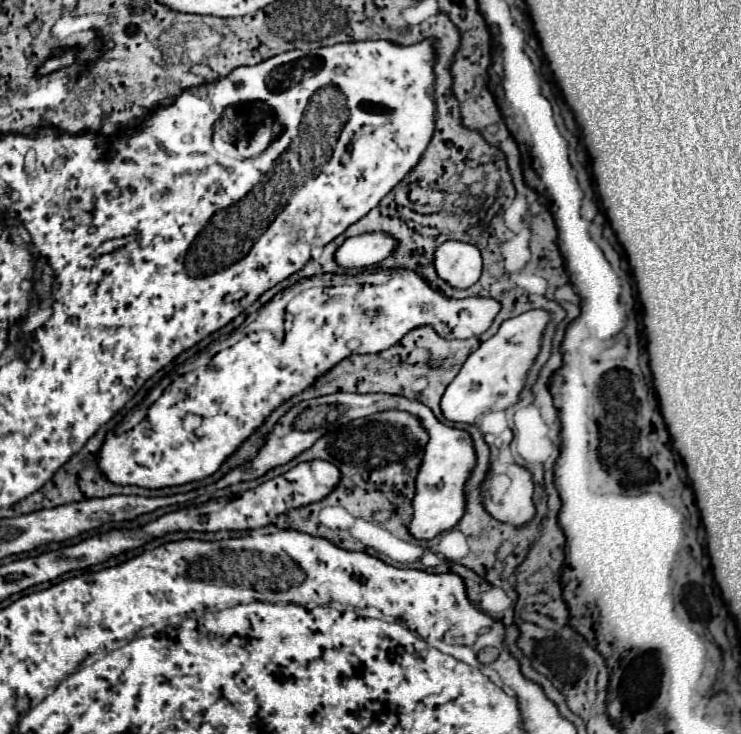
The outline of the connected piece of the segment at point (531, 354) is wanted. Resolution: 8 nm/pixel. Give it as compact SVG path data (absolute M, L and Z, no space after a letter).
M524 312L516 318L502 322L500 330L480 348L468 356L466 364L454 378L452 386L446 388L442 396L442 414L446 420L454 423L477 424L482 414L494 410L506 410L514 402L518 402L518 394L524 386L524 378L528 368L538 356L540 338L546 328L550 314L546 312Z

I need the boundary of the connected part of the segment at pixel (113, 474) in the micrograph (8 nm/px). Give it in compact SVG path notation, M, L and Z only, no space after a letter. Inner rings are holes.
M364 270L362 274L358 276L348 276L348 274L330 274L325 273L321 275L315 275L310 278L302 279L298 283L282 290L275 295L269 302L259 308L256 312L248 315L244 323L236 330L226 336L222 336L219 339L213 341L208 347L201 352L198 356L199 359L208 364L208 357L213 357L210 360L208 366L204 368L198 368L190 374L184 374L184 376L178 376L166 390L164 394L150 406L146 418L136 426L132 428L130 432L124 432L124 434L114 434L110 432L106 436L106 446L102 446L100 450L100 458L98 458L98 464L102 466L102 470L106 470L106 478L110 478L110 482L118 482L118 484L134 484L134 486L142 486L142 488L166 488L166 486L180 486L180 484L186 484L186 482L194 482L194 480L202 480L210 474L214 474L220 464L268 418L268 414L278 408L284 400L300 394L302 390L306 390L314 378L318 378L318 374L324 374L326 370L330 370L330 366L336 366L340 360L344 360L346 356L350 354L370 354L370 352L382 352L390 346L394 346L394 342L400 342L400 338L410 332L412 328L418 328L418 326L424 326L424 324L430 324L432 328L436 328L436 332L446 338L446 340L460 340L460 338L472 338L472 336L478 336L482 332L486 332L492 324L492 320L496 318L500 310L500 304L494 302L494 298L464 298L464 300L446 300L444 296L440 296L438 292L434 292L430 286L426 286L426 282L422 282L422 278L418 278L418 274L414 274L412 270ZM192 412L192 414L198 414L202 416L202 424L200 424L200 434L196 436L194 432L186 432L182 428L182 418Z

